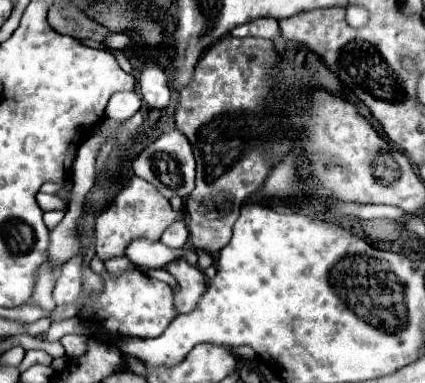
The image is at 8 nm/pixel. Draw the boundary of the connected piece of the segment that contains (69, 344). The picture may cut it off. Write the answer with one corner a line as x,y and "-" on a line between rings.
63,336
61,344
67,350
67,358
75,358
77,354
87,350
87,338
85,336

